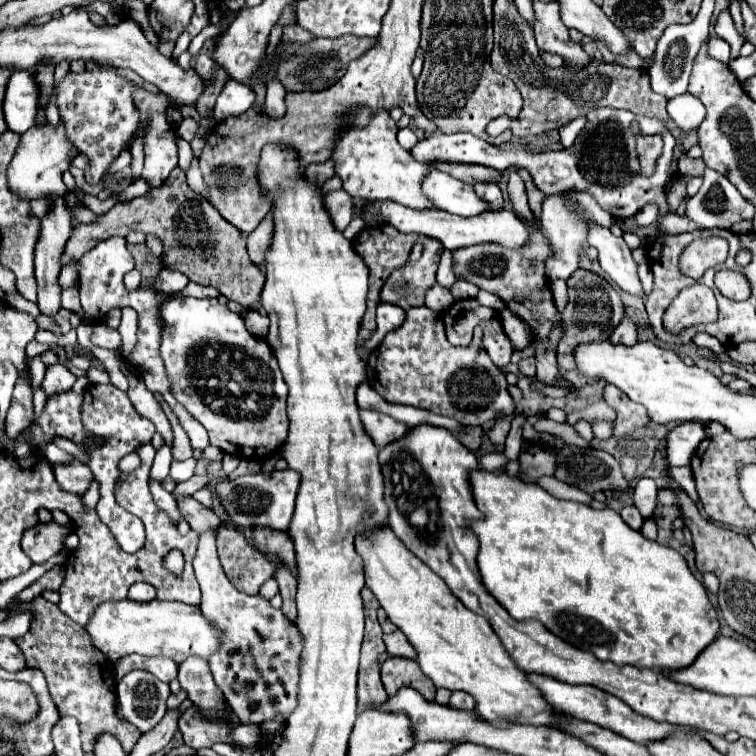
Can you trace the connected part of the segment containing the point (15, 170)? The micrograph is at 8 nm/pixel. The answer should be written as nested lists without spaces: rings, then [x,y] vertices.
[[[49,124],[33,126],[19,140],[17,152],[7,168],[7,184],[13,190],[13,194],[21,200],[37,200],[49,194],[63,194],[61,176],[69,168],[73,156],[75,156],[75,150],[65,138],[63,124],[59,124],[59,128],[53,128]]]

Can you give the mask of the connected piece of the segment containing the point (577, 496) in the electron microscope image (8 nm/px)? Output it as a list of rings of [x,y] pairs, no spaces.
[[[543,476],[539,478],[539,482],[551,496],[555,498],[561,498],[561,500],[573,500],[573,502],[583,502],[583,504],[589,504],[591,502],[591,496],[583,490],[575,490],[573,486],[567,486],[563,482],[559,482],[557,478],[549,478],[549,476]]]

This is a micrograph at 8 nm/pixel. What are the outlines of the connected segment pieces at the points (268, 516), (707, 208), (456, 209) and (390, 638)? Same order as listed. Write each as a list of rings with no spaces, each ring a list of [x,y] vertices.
[[[275,470],[273,474],[249,474],[237,480],[221,480],[215,486],[217,496],[225,508],[225,516],[235,522],[237,526],[269,526],[275,530],[287,530],[293,510],[295,510],[295,496],[299,490],[301,476],[295,470]]]
[[[705,168],[703,186],[687,202],[687,216],[701,228],[731,228],[739,220],[753,220],[755,208],[723,174]]]
[[[431,168],[429,176],[425,178],[423,192],[439,210],[445,210],[457,216],[477,216],[483,212],[491,212],[491,206],[481,198],[477,198],[471,186],[435,168]]]
[[[395,630],[393,634],[383,634],[383,640],[385,640],[389,656],[401,656],[401,658],[411,658],[411,660],[417,658],[415,648],[405,640],[405,634],[401,630]]]

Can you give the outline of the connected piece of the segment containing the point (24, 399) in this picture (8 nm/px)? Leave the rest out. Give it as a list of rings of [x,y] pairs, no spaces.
[[[19,378],[13,390],[13,398],[11,398],[11,408],[7,412],[7,434],[11,438],[17,438],[27,426],[31,426],[33,422],[33,388],[31,382],[27,382],[25,378]]]

